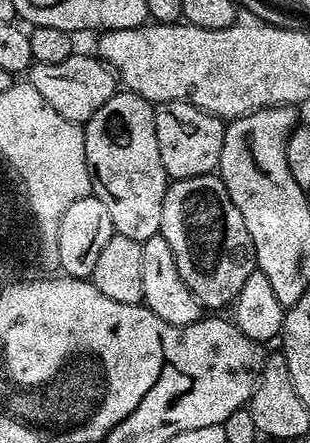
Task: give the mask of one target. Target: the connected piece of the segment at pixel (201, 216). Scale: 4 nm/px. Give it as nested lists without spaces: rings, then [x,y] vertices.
[[[210,174],[172,181],[166,187],[163,198],[163,218],[159,235],[165,239],[167,246],[171,246],[179,278],[187,282],[187,290],[195,294],[202,309],[228,309],[237,299],[239,290],[243,290],[243,282],[247,282],[251,273],[258,271],[255,246],[251,242],[251,234],[247,234],[247,222],[243,222],[243,214],[239,214],[235,202],[231,202],[231,194],[220,175]]]

